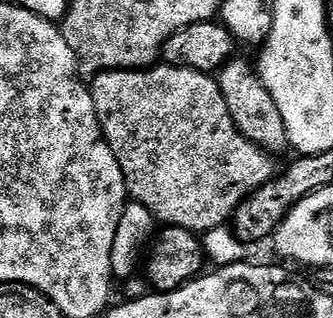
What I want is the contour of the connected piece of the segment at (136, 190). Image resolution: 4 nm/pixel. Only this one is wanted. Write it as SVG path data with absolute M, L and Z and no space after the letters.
M157 63L147 69L111 69L105 73L97 73L91 78L90 88L100 130L110 147L110 151L114 151L114 159L118 159L118 167L122 167L122 175L128 188L129 198L142 203L142 207L149 209L157 222L163 223L165 226L189 229L191 233L203 235L209 233L214 227L228 225L236 213L236 208L251 193L258 191L266 183L270 183L273 177L277 176L277 158L273 154L267 153L262 147L250 143L250 139L246 139L246 135L242 135L238 131L234 119L230 119L230 111L226 111L226 99L222 99L219 80L213 74L167 63Z

